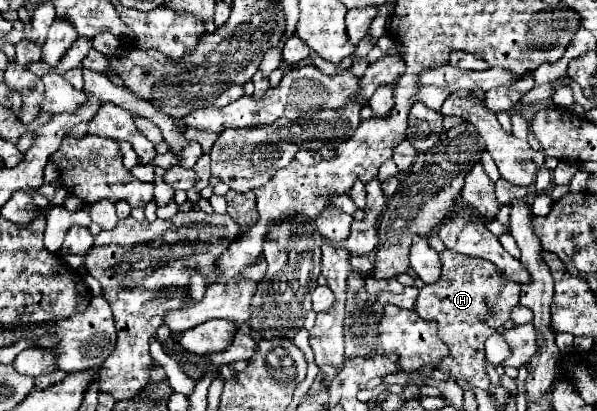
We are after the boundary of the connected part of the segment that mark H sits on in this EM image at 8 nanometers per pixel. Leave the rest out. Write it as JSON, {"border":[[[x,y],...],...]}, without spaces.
{"border":[[[446,249],[446,251],[440,253],[440,261],[442,263],[440,279],[436,283],[424,285],[420,289],[420,295],[416,299],[414,311],[422,319],[434,319],[438,323],[438,335],[442,337],[442,341],[450,349],[448,357],[440,361],[438,369],[444,375],[468,381],[472,387],[488,389],[490,377],[486,373],[486,363],[488,361],[486,361],[486,353],[484,353],[484,343],[486,343],[486,339],[492,333],[496,333],[498,327],[502,327],[510,319],[510,311],[518,305],[518,299],[520,299],[520,285],[514,283],[514,281],[508,281],[490,261],[486,261],[486,259],[480,257],[460,255],[460,253],[454,253],[454,251]]]}

